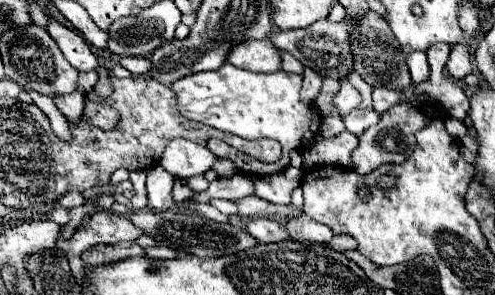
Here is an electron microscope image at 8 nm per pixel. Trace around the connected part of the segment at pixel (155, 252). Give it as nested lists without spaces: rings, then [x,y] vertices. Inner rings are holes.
[[[152,246],[152,248],[146,248],[146,254],[150,258],[176,258],[176,252],[168,246]]]

